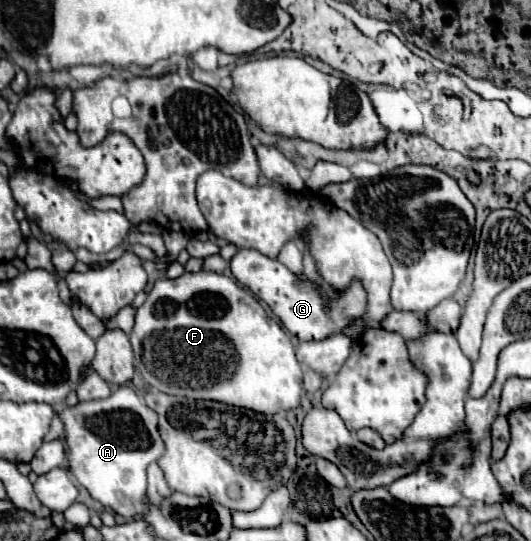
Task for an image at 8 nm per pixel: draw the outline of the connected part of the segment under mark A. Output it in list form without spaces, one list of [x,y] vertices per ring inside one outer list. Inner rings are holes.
[[[119,386],[105,400],[79,402],[75,408],[59,412],[65,424],[65,448],[69,450],[73,476],[97,502],[127,520],[145,514],[147,466],[157,462],[159,454],[165,450],[157,430],[157,414],[133,390],[131,386]]]

